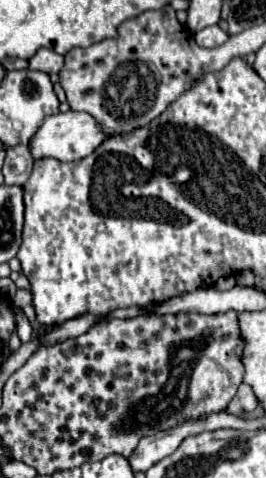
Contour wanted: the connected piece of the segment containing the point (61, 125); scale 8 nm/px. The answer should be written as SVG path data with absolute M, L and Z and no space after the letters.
M66 112L66 114L54 114L44 120L44 126L36 132L36 138L30 142L30 150L34 158L56 158L60 162L76 162L92 154L106 138L104 128L100 122L86 114L86 112Z

